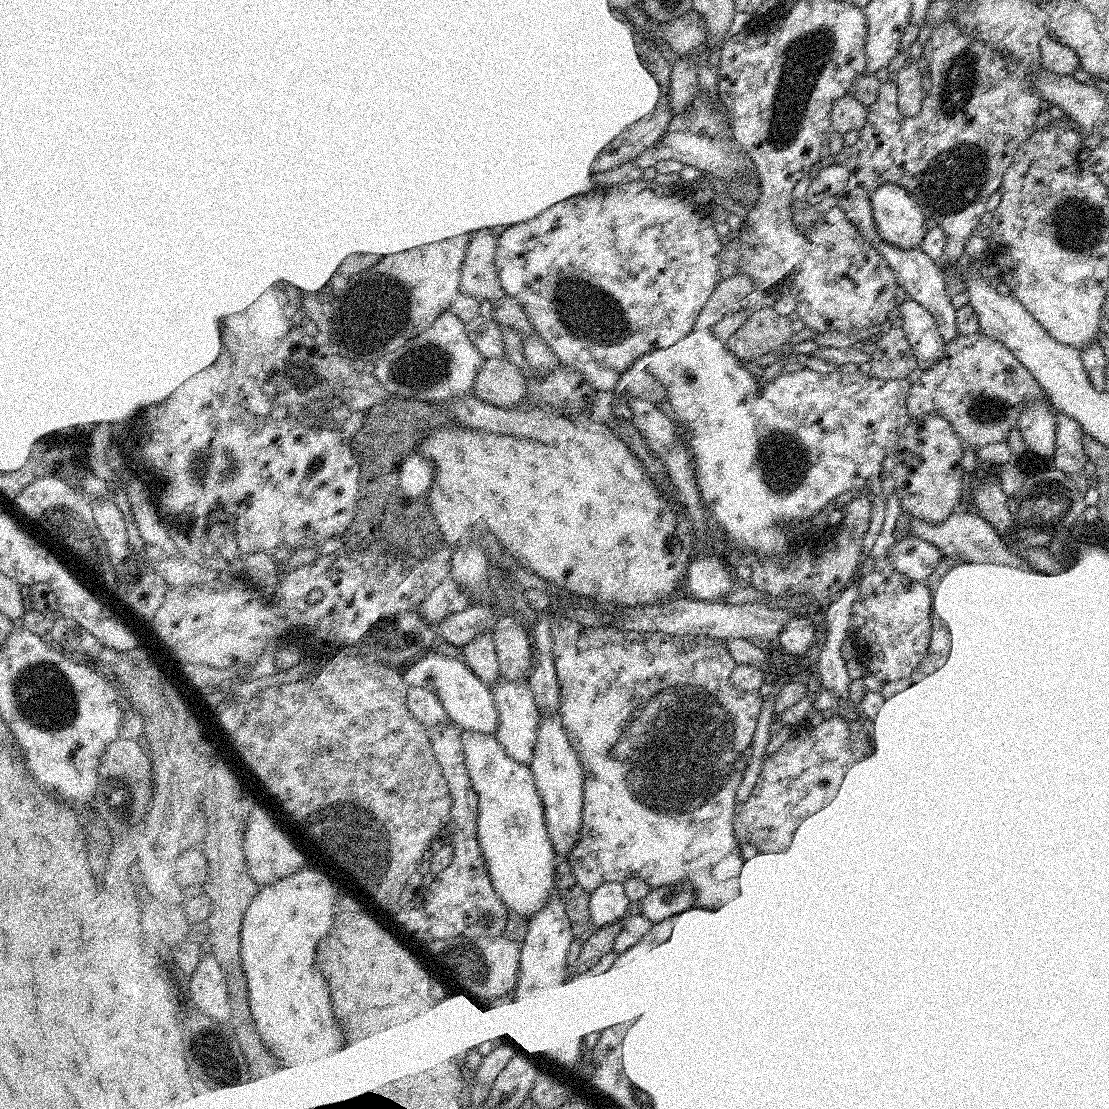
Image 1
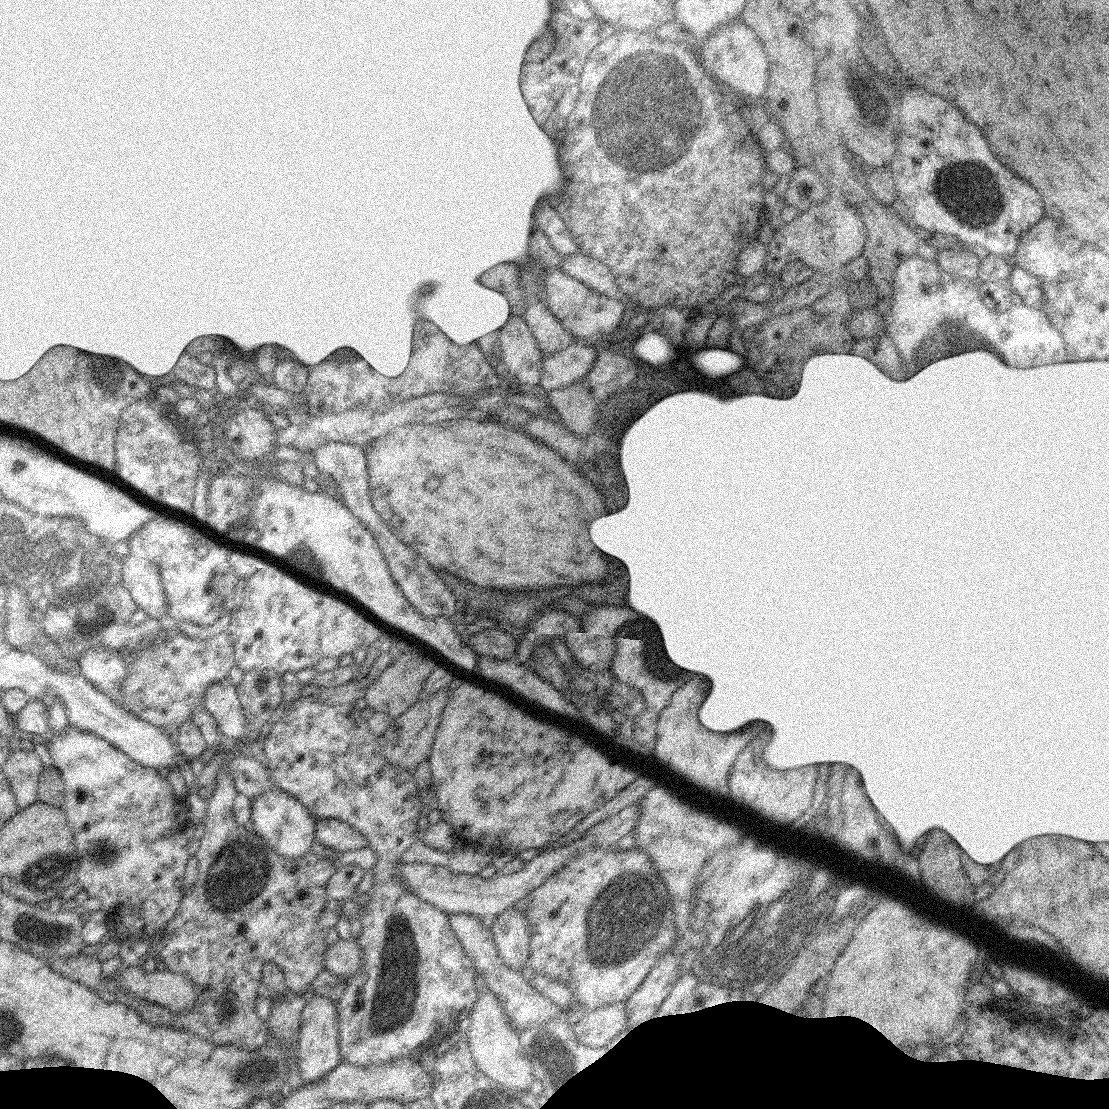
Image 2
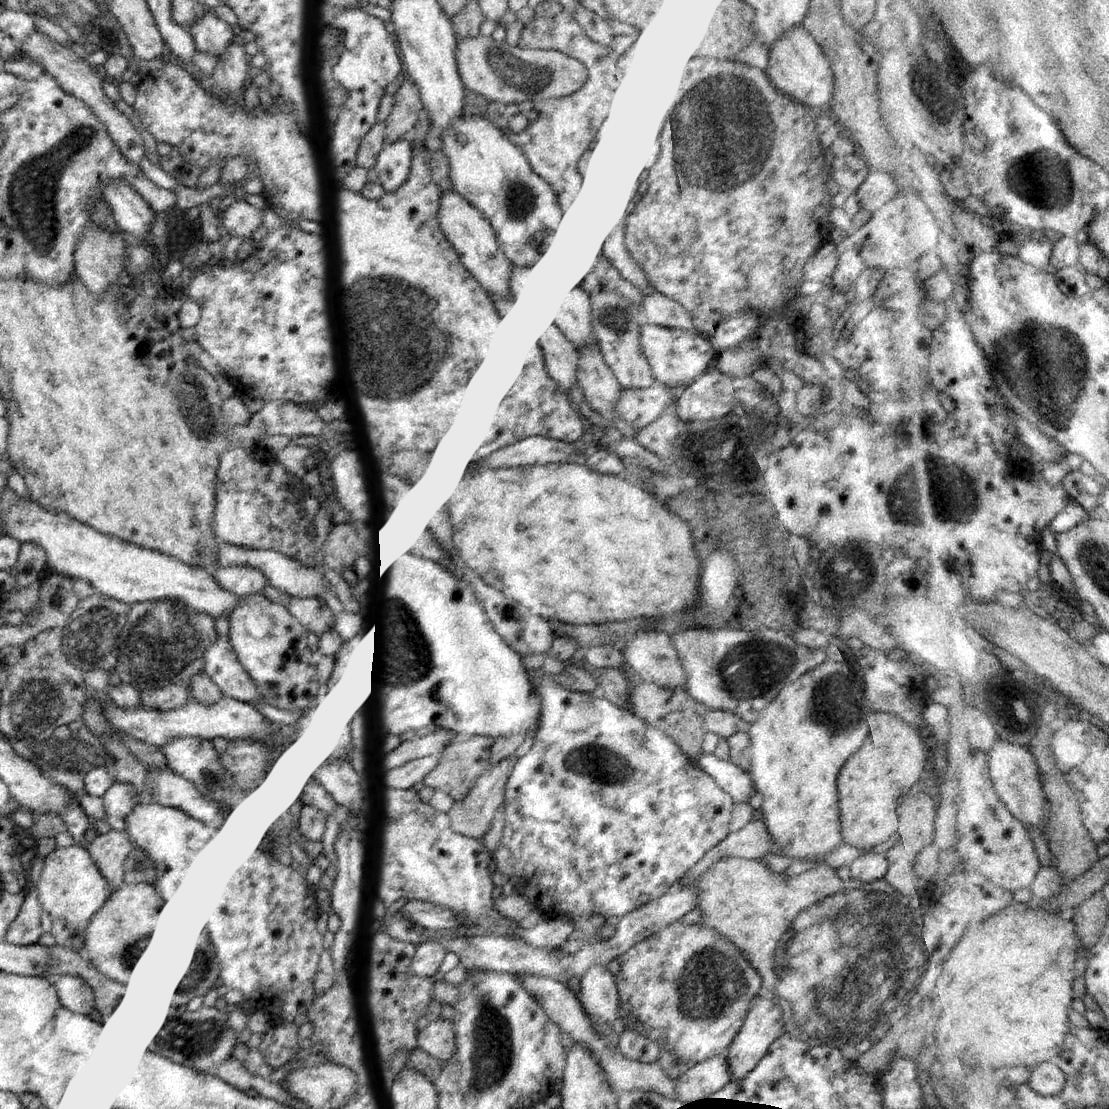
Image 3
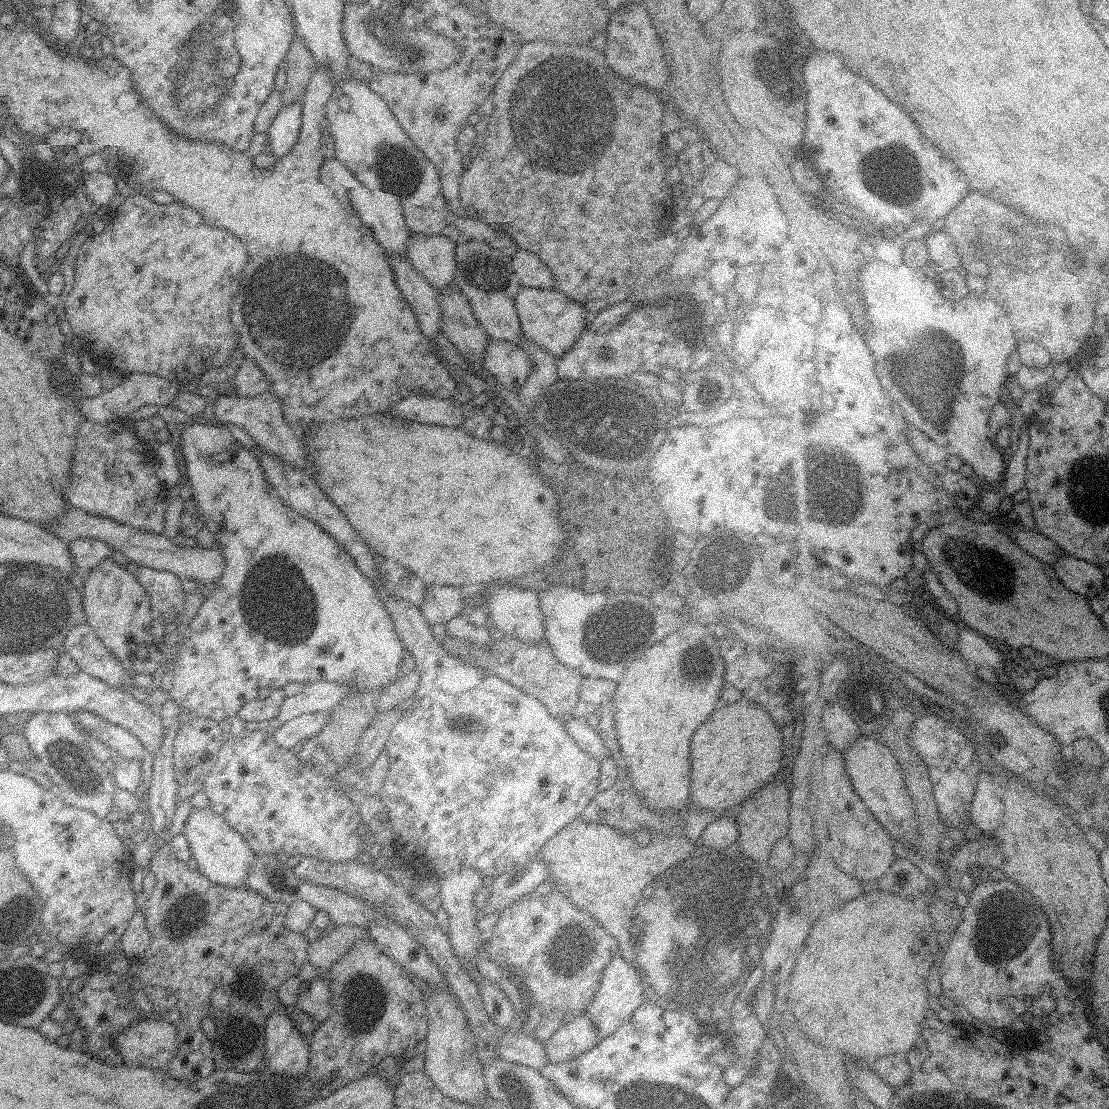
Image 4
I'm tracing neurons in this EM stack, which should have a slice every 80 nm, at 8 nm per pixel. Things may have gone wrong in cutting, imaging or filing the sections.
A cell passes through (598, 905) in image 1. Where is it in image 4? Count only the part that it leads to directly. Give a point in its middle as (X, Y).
(284, 133)

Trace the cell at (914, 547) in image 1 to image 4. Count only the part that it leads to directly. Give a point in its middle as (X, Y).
(86, 554)

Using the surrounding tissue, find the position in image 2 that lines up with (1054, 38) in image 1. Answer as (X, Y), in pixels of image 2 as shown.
(167, 1033)

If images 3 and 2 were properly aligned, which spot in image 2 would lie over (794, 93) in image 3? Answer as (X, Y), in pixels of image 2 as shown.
(723, 77)

